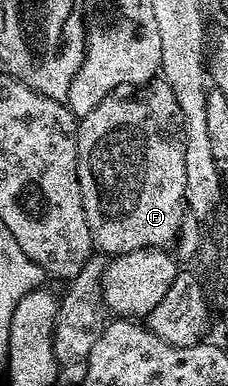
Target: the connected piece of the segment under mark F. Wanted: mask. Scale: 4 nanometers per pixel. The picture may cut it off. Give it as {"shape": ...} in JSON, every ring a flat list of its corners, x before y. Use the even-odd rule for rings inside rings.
{"shape":[[150,81,137,91,134,95,125,95,122,99,110,97,103,100,91,113,80,116,77,124,77,180,79,189,83,197,83,213,89,226,89,231,93,235,93,246,98,252,109,257,116,257,123,253,131,253,139,249,148,247,168,248,169,242,181,231,181,226,185,223,187,216,187,204,185,201,185,186,187,177,185,176,185,166,183,153,185,152,185,118,181,116,179,101,175,101,175,93,164,81]]}

